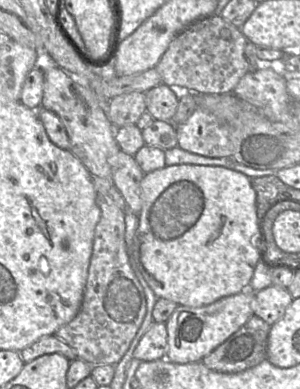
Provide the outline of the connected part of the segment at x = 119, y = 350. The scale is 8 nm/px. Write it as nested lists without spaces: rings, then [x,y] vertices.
[[[97,197],[101,210],[92,256],[78,314],[54,334],[89,365],[116,365],[129,349],[146,315],[146,297],[130,264],[125,241],[125,210]]]

